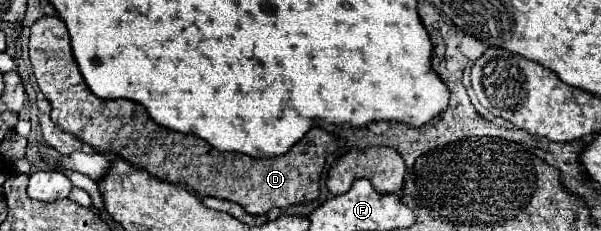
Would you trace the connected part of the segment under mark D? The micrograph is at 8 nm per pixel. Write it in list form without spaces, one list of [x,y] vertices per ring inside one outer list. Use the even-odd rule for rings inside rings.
[[[40,17],[30,27],[30,63],[40,91],[52,105],[52,121],[96,151],[120,155],[132,167],[148,171],[152,177],[186,185],[200,197],[234,201],[252,215],[264,215],[274,207],[284,209],[294,203],[314,201],[320,195],[318,183],[326,155],[334,151],[334,137],[320,127],[310,129],[306,137],[282,157],[256,159],[242,153],[222,153],[196,135],[176,133],[154,123],[140,103],[96,97],[78,69],[68,29],[58,17]]]

